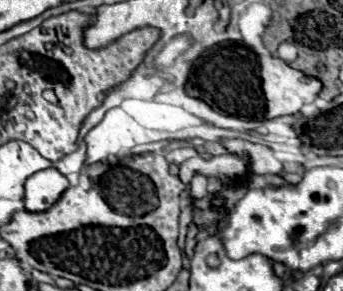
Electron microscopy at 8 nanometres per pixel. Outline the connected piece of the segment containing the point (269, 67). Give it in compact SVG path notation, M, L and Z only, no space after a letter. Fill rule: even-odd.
M271 54L259 56L259 80L263 80L263 88L259 88L259 92L263 92L263 100L267 100L267 112L263 112L263 116L267 118L297 114L305 104L311 104L323 88L323 84L317 78L291 68L287 62Z

